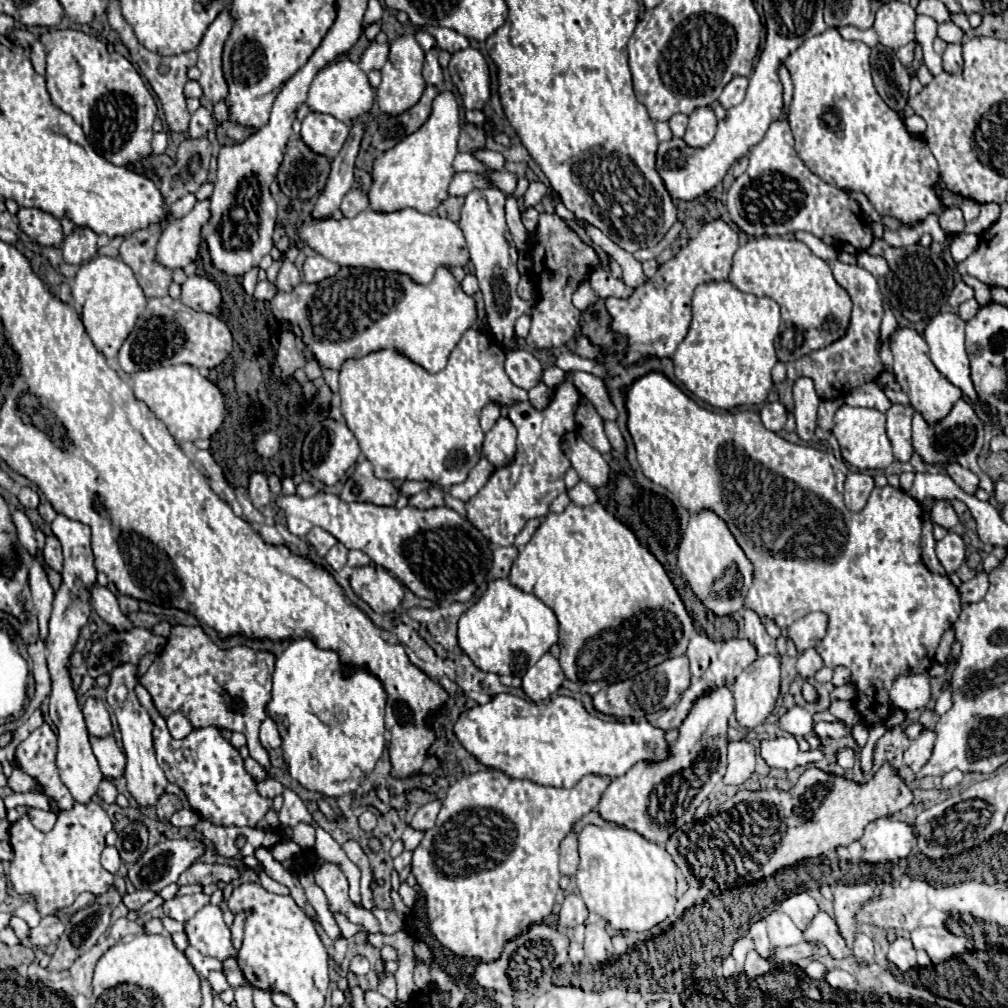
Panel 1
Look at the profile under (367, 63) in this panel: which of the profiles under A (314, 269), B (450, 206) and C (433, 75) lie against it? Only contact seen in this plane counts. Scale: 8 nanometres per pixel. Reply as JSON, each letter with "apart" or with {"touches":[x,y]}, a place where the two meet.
{"A":"apart","B":"apart","C":"apart"}

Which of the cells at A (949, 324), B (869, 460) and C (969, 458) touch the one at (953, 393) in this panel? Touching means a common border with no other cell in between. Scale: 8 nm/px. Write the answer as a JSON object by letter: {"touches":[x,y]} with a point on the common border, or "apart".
{"A":{"touches":[938,369]},"B":"apart","C":{"touches":[940,419]}}

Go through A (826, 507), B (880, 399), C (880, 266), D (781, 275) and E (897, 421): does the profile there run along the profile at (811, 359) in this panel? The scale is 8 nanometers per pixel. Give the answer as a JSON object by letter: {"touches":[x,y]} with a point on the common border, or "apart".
{"A":"apart","B":{"touches":[859,386]},"C":{"touches":[867,271]},"D":{"touches":[848,321]},"E":"apart"}

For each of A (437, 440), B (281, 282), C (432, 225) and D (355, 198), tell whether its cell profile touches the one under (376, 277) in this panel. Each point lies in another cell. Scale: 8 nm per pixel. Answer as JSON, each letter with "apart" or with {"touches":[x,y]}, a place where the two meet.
{"A":{"touches":[410,359]},"B":{"touches":[291,290]},"C":{"touches":[401,273]},"D":"apart"}

